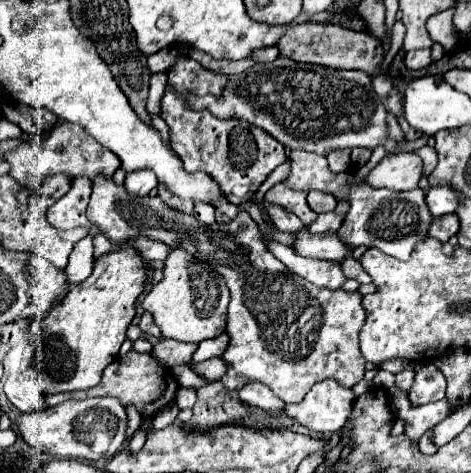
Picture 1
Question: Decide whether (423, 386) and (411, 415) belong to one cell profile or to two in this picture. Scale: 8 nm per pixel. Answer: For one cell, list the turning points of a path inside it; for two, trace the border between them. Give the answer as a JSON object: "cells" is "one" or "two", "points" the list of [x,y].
{"cells":"two","points":[[406,392],[410,404],[416,406],[423,406],[424,404],[439,402],[445,399]]}

